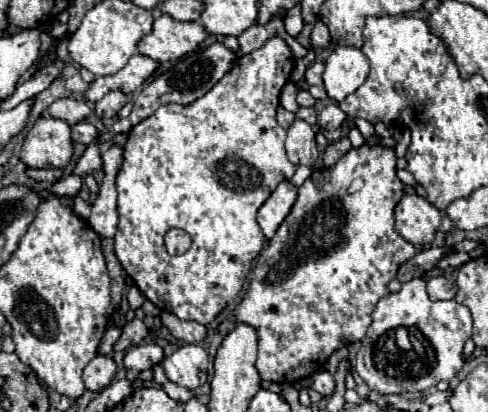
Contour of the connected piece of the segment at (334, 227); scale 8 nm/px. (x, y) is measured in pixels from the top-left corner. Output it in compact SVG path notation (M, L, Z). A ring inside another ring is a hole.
M362 145L360 149L350 149L332 169L320 169L320 171L314 171L312 177L298 189L298 201L294 203L292 211L288 213L288 217L282 221L282 225L278 227L276 235L270 239L268 247L258 255L260 259L256 261L256 269L254 269L254 275L252 275L252 281L250 281L250 287L244 295L244 299L234 307L230 319L224 319L216 331L226 335L230 331L236 329L236 325L240 323L246 323L250 327L254 327L256 335L258 335L258 359L256 359L256 369L262 377L262 381L274 381L274 383L294 383L298 379L304 379L312 373L316 373L320 367L324 367L324 363L328 361L328 357L340 349L340 347L346 347L348 343L352 341L360 341L364 339L366 335L366 329L372 321L370 313L374 311L374 305L386 297L388 291L388 283L396 277L398 273L398 267L402 263L406 263L410 257L414 257L416 249L412 243L404 241L400 237L400 233L396 231L394 227L394 207L396 203L402 199L404 195L404 185L402 181L396 177L396 155L394 155L394 149L384 149L380 145L376 147L368 147L368 145Z

